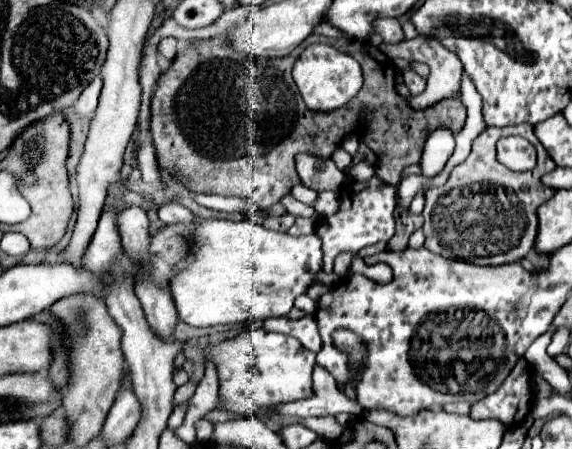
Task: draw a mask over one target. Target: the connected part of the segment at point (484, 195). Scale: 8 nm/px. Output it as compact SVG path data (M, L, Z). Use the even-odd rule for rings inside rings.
M530 124L486 128L474 140L470 156L452 170L448 182L442 188L432 188L424 194L424 246L442 256L482 266L522 260L534 246L538 224L536 208L554 194L554 190L542 186L538 178L554 168L556 164L534 136ZM502 136L522 136L532 142L538 150L538 164L528 172L514 172L500 164L496 160L496 140Z

